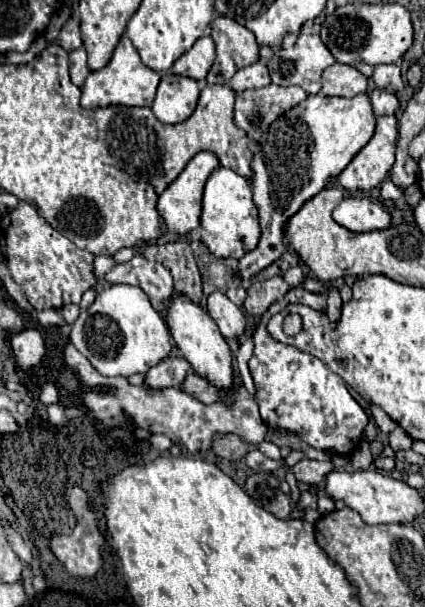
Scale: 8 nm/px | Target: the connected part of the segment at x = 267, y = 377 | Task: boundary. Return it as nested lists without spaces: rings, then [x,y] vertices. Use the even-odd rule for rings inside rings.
[[[301,285],[289,289],[287,295],[261,317],[253,333],[255,351],[253,351],[253,357],[249,359],[249,371],[255,381],[257,405],[265,425],[273,429],[285,429],[285,431],[297,433],[301,441],[305,441],[315,449],[349,457],[357,449],[363,437],[363,429],[369,421],[367,413],[351,397],[345,381],[339,375],[331,373],[325,367],[325,363],[321,363],[313,355],[299,351],[297,347],[283,345],[269,339],[269,333],[267,333],[269,317],[285,309],[289,303],[301,303],[323,311],[327,307],[325,301],[327,301],[325,293],[311,293],[311,291],[305,291]]]

